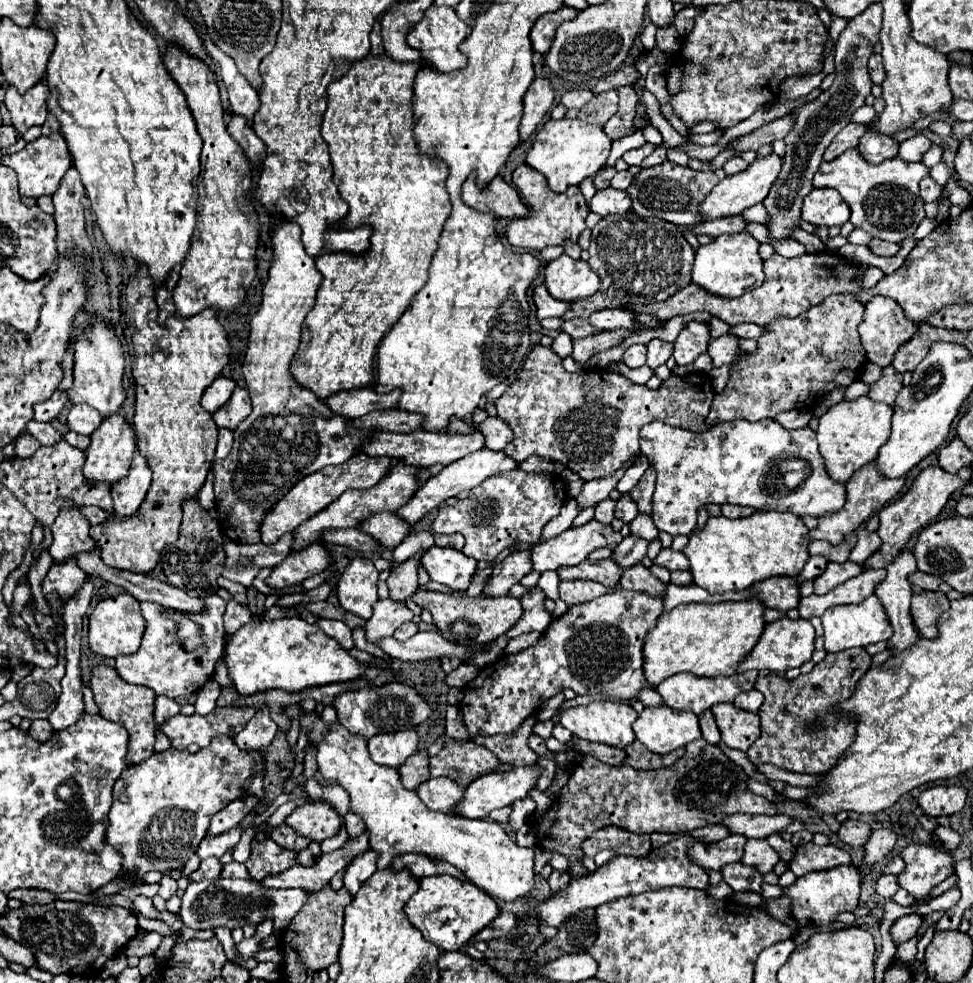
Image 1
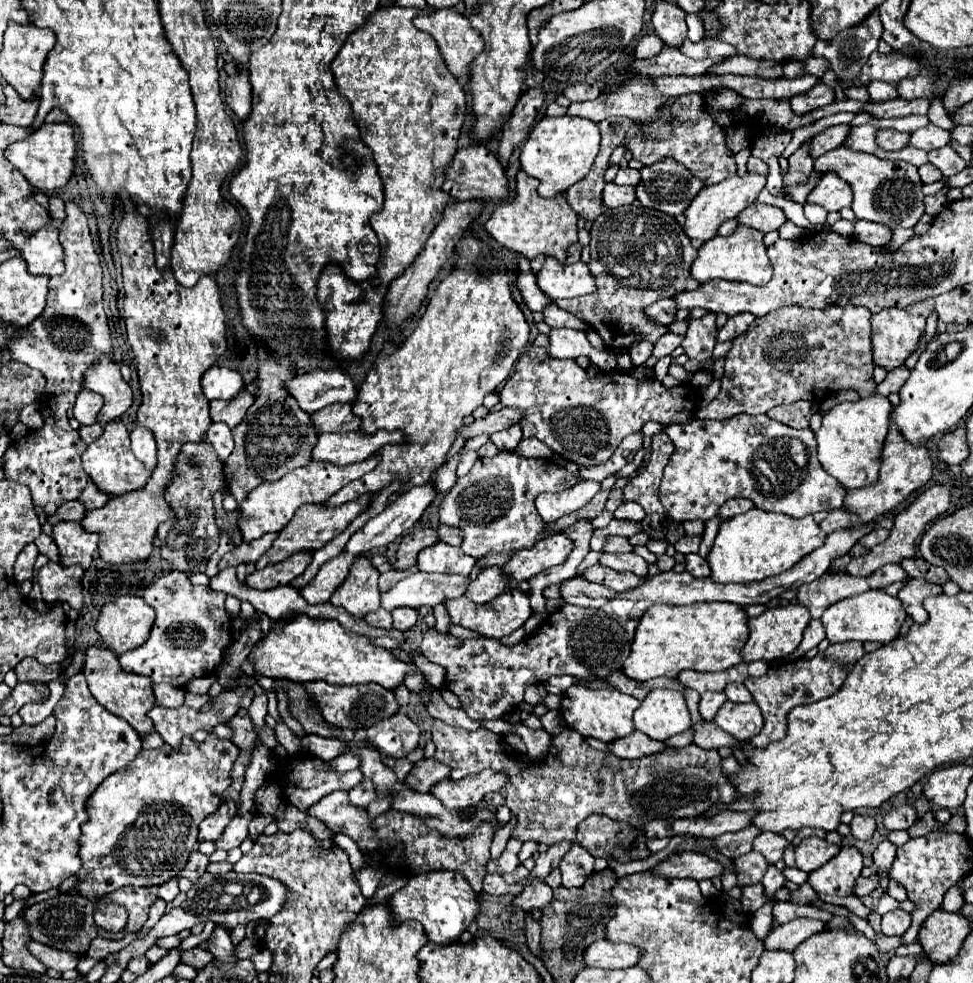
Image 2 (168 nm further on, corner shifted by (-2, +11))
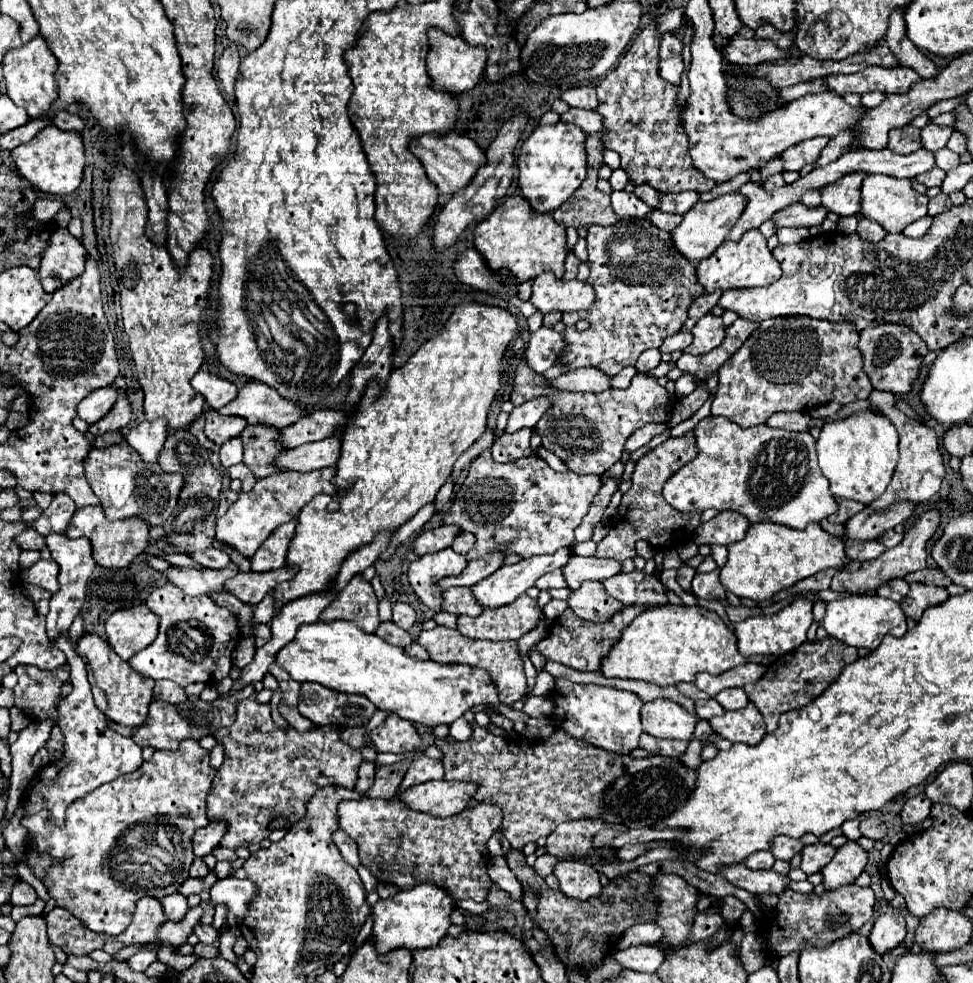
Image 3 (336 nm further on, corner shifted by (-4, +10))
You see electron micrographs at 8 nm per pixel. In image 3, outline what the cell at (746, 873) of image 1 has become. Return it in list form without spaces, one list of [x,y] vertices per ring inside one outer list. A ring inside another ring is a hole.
[[[767,850],[767,852],[753,852],[753,854],[745,860],[745,864],[747,864],[751,870],[771,870],[773,862],[775,862],[775,858],[773,858],[773,854],[771,854],[769,850]]]

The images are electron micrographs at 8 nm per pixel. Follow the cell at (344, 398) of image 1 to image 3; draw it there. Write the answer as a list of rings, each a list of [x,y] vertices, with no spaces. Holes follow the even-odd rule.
[[[247,382],[235,400],[217,410],[225,416],[245,418],[247,424],[265,424],[265,426],[291,426],[299,420],[299,406],[279,398],[279,394],[263,382]]]

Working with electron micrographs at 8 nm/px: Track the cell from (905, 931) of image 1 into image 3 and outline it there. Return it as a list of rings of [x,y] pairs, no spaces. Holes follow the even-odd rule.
[[[897,910],[895,912],[885,912],[875,920],[875,924],[869,932],[869,944],[875,952],[879,952],[883,956],[883,954],[887,954],[889,950],[897,948],[903,942],[905,932],[907,930],[905,930],[903,914],[897,912]]]

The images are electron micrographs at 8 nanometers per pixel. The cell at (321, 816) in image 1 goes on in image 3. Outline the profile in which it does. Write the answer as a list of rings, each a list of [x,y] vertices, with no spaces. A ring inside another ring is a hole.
[[[345,800],[339,804],[339,826],[357,842],[361,864],[371,870],[371,874],[383,884],[395,884],[401,890],[409,890],[419,884],[437,884],[451,894],[453,900],[473,898],[483,902],[491,888],[491,878],[487,874],[489,850],[487,840],[499,830],[503,812],[491,804],[473,804],[463,812],[449,818],[435,818],[429,814],[419,814],[409,810],[401,800]]]

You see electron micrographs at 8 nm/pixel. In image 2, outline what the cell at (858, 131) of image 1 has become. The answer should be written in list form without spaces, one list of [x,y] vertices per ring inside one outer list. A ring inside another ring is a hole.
[[[835,125],[835,127],[829,127],[823,133],[815,135],[813,143],[811,143],[811,155],[819,157],[819,155],[843,145],[845,135],[849,135],[849,129],[851,129],[851,125]]]

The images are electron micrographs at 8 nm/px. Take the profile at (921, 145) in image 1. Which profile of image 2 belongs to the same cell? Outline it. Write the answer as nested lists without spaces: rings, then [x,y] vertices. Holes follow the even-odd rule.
[[[927,125],[923,129],[917,129],[915,133],[911,133],[911,139],[909,139],[909,145],[917,147],[917,149],[925,149],[925,151],[931,151],[931,149],[937,149],[937,147],[943,147],[949,143],[949,133],[945,129],[939,129],[935,125]]]

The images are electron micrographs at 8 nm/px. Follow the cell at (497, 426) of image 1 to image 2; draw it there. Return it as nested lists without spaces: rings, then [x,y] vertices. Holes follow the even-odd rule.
[[[511,425],[509,429],[503,429],[499,433],[493,433],[491,435],[491,441],[499,447],[499,449],[505,449],[505,451],[511,451],[519,445],[521,441],[521,427],[519,425]]]

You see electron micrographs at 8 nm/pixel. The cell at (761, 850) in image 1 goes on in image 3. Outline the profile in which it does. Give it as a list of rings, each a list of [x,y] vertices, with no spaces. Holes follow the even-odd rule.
[[[777,836],[773,840],[773,846],[771,846],[771,854],[777,858],[777,860],[785,860],[789,862],[795,854],[799,854],[803,850],[803,842],[797,840],[797,838],[789,838],[789,836]]]

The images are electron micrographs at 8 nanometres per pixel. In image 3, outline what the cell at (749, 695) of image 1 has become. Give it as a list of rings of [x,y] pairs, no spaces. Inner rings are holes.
[[[727,688],[723,692],[719,692],[715,696],[715,700],[725,708],[725,710],[739,710],[743,706],[749,704],[747,694],[743,692],[743,688]]]

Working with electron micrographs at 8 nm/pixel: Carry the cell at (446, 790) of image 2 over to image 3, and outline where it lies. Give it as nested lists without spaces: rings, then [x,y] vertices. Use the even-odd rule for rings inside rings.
[[[431,780],[419,786],[411,786],[411,790],[401,792],[401,800],[407,808],[445,818],[459,814],[467,808],[469,800],[475,794],[475,786],[471,782],[445,782],[445,780]]]

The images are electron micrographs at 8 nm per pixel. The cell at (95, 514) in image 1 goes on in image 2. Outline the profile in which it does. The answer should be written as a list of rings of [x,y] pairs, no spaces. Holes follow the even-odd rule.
[[[71,501],[71,503],[65,503],[51,519],[49,523],[55,525],[57,521],[81,521],[85,517],[87,509],[85,505],[81,505],[81,501]]]

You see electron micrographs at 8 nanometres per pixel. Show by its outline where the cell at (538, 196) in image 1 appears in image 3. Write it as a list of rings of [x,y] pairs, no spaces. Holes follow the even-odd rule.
[[[511,196],[499,204],[485,220],[477,222],[473,228],[475,248],[483,256],[489,270],[509,270],[515,284],[537,278],[543,272],[553,272],[557,278],[563,276],[565,262],[565,226],[557,224],[551,214],[535,216],[529,202],[521,196]]]

